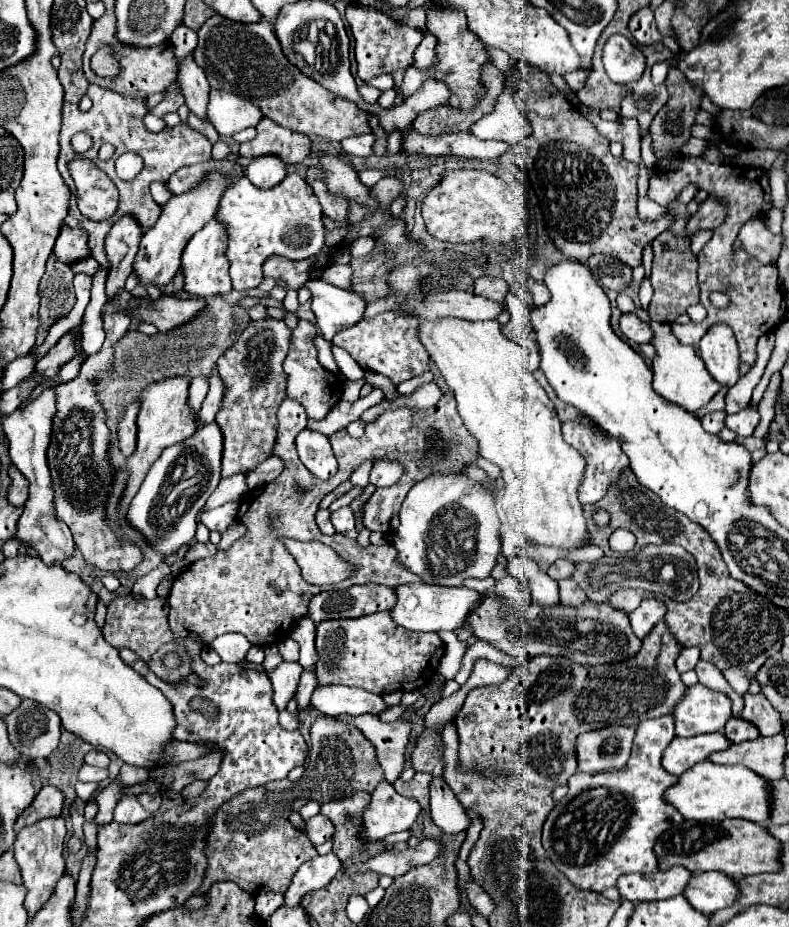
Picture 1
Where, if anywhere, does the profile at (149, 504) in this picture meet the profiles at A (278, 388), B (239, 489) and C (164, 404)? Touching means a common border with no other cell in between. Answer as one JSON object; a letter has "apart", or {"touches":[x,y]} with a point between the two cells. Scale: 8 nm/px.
{"A":{"touches":[222,447]},"B":{"touches":[211,493]},"C":{"touches":[154,462]}}

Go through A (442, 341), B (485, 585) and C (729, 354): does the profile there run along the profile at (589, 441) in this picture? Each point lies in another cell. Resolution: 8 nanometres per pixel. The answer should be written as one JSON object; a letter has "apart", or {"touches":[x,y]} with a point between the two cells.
{"A":{"touches":[581,456]},"B":"apart","C":"apart"}

